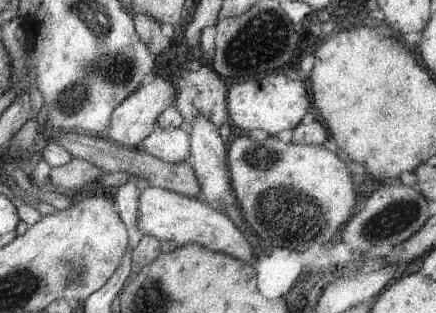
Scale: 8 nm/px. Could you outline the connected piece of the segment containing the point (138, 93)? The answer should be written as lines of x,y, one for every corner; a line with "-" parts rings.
152,76
144,82
133,94
130,94
121,104
113,110
109,128
103,137
109,138
124,147
136,148
144,138
155,130
158,116
170,106
178,93
178,87
163,79
161,76

